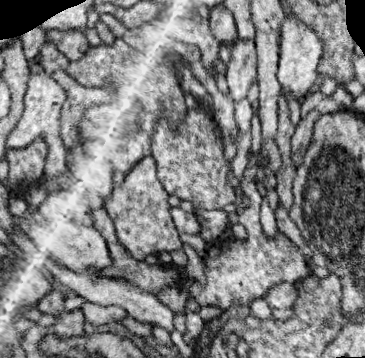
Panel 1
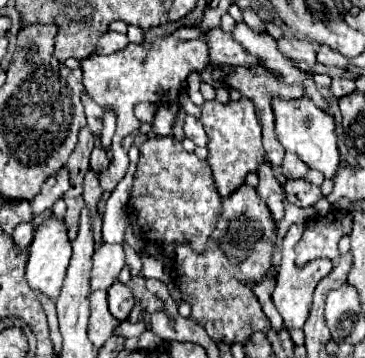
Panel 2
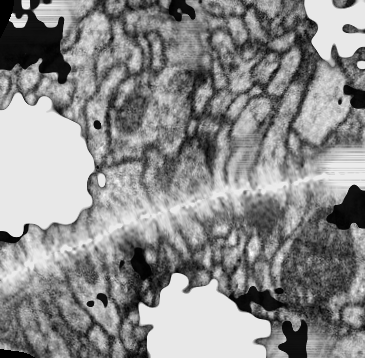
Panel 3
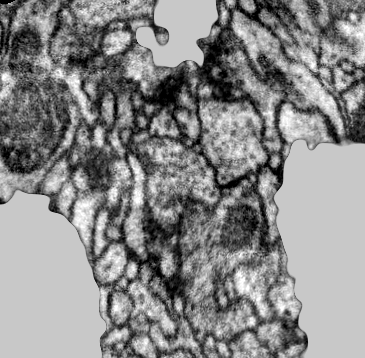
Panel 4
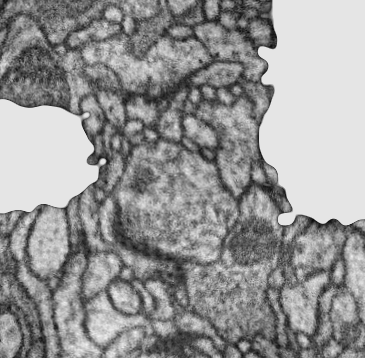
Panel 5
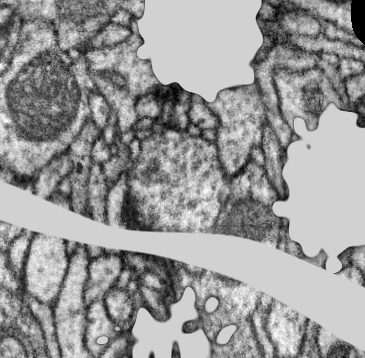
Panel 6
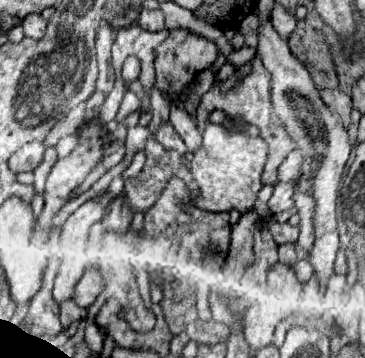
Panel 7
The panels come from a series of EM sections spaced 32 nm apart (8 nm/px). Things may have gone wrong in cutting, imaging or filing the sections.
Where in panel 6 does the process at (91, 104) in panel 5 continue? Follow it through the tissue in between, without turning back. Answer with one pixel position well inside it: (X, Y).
(100, 109)

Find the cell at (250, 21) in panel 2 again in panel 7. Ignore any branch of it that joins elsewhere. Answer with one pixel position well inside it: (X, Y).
(284, 23)

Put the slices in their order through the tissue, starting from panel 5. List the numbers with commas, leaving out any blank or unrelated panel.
5, 6, 2, 1, 4, 3, 7

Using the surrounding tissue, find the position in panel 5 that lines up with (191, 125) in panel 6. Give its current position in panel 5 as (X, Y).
(184, 137)

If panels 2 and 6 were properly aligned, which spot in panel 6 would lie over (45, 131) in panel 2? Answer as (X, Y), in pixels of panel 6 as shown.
(51, 112)

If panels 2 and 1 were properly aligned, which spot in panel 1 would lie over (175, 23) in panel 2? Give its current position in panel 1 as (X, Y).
(222, 320)

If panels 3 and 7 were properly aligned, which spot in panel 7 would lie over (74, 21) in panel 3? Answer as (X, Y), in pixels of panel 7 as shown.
(278, 345)

